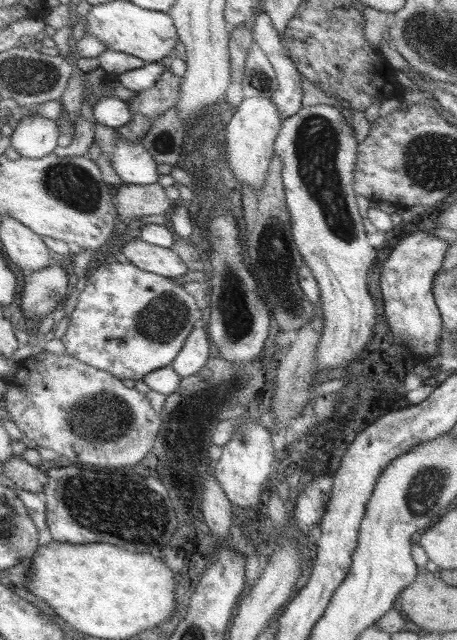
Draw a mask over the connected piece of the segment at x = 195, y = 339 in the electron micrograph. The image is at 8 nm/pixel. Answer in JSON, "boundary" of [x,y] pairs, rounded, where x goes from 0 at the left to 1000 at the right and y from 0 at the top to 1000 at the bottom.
{"boundary":[[[429,509],[405,531],[405,538],[374,566],[374,575],[403,592],[433,584],[457,561],[457,522],[451,513]]]}

